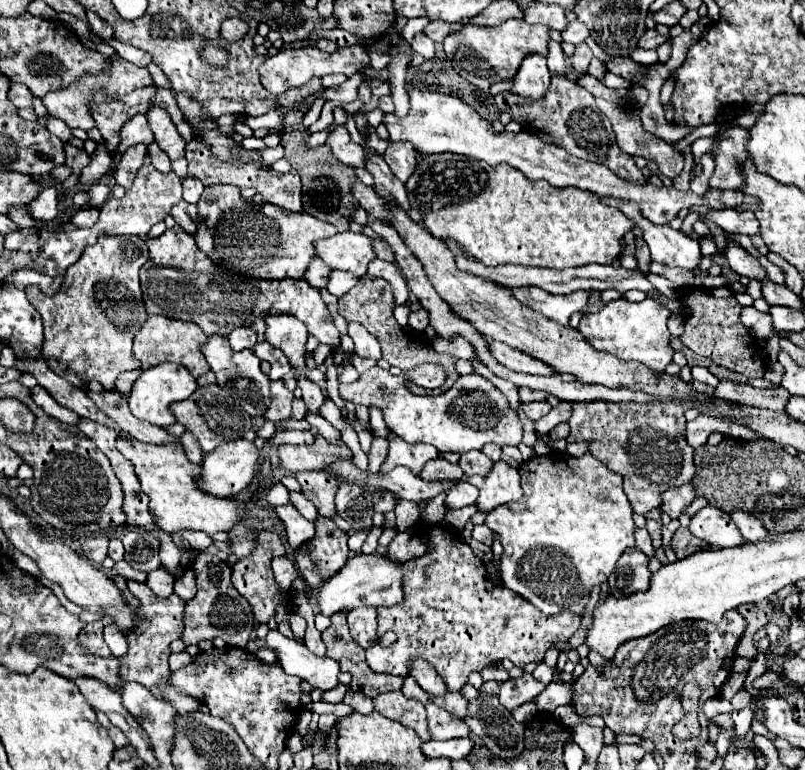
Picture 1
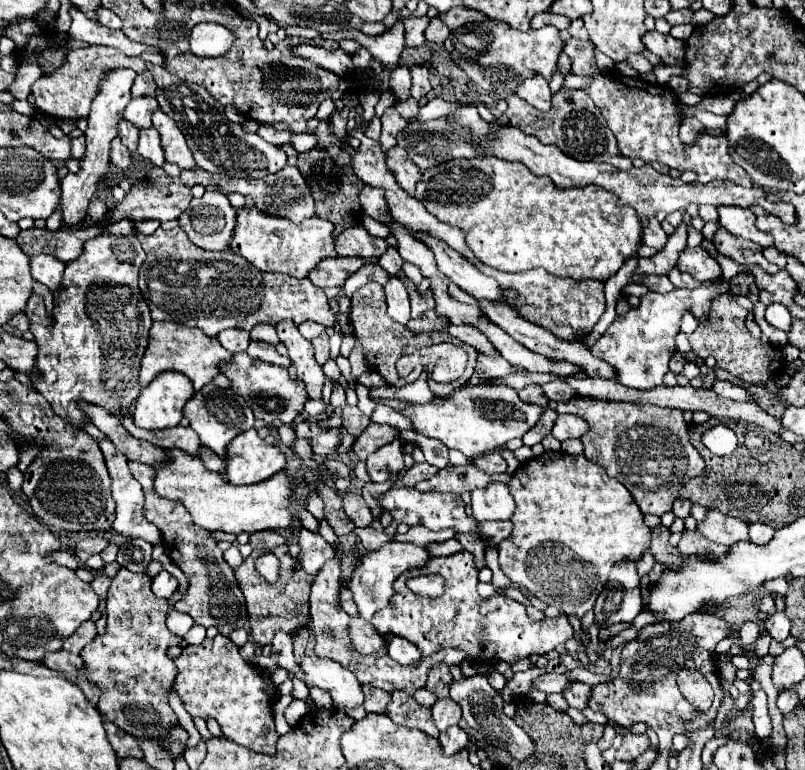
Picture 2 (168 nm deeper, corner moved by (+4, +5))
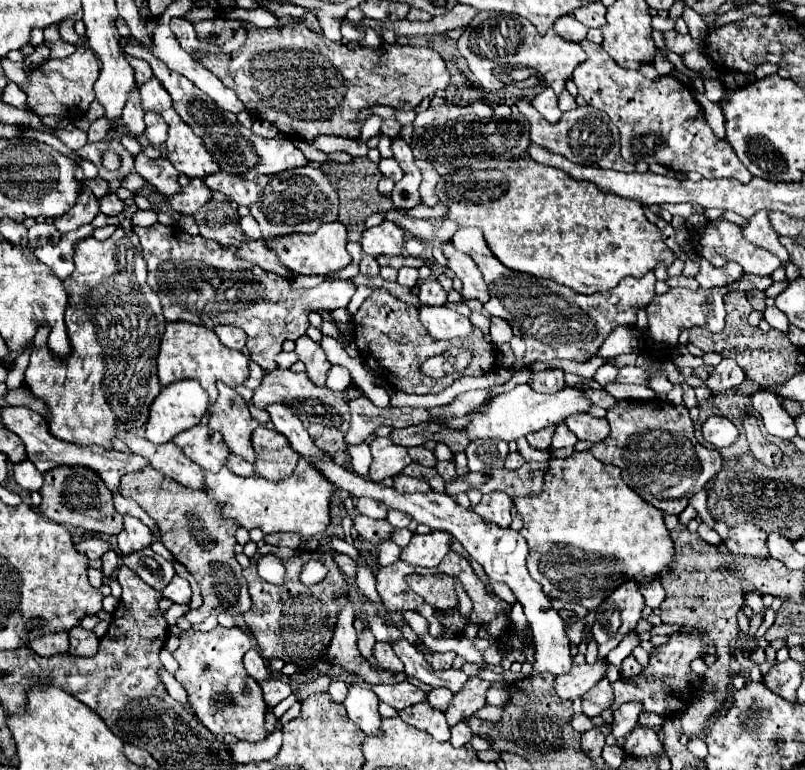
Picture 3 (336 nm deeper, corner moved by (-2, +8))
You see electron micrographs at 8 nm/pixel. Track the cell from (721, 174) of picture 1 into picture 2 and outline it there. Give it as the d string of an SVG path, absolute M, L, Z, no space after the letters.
M569 38L569 42L565 42L563 50L571 58L571 74L591 78L589 86L583 88L583 92L593 100L593 104L605 116L611 132L617 138L617 144L619 144L619 150L623 156L627 156L631 160L641 158L647 164L661 162L679 172L691 170L698 175L697 180L701 183L713 182L713 180L731 180L745 188L753 186L749 182L749 174L745 174L745 170L741 170L729 158L725 134L719 138L713 138L713 136L702 133L695 138L693 144L683 144L679 140L683 106L681 106L677 94L669 86L649 84L645 80L623 76L615 70L601 72L595 64L595 54L593 54L595 44L591 40Z

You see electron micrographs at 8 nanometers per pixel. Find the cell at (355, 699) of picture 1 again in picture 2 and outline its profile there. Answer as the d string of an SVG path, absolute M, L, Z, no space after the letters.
M363 686L363 694L365 694L363 706L367 712L385 712L387 704L391 702L391 694L375 686Z

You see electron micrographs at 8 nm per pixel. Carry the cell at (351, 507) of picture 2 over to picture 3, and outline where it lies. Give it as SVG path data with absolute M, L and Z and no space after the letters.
M361 497L361 499L357 499L357 511L361 513L361 515L367 515L367 517L371 517L371 519L385 519L387 517L387 507L383 507L383 503L379 503L379 501L375 501L375 499L367 499L367 497Z

